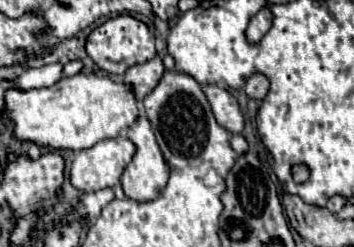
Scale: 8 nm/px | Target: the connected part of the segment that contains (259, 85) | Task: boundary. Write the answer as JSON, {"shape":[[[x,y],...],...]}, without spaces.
{"shape":[[[254,73],[246,79],[244,83],[244,93],[250,97],[250,99],[264,99],[266,93],[270,89],[270,81],[266,81],[264,75],[260,73]]]}

